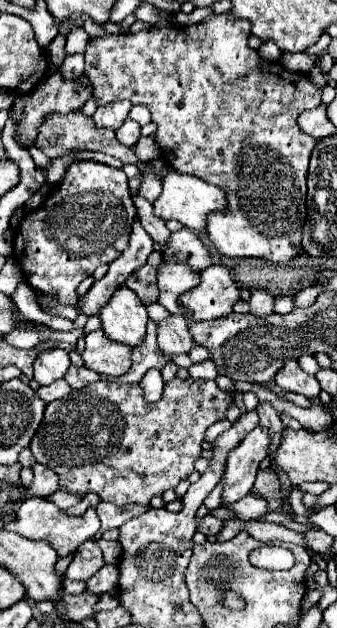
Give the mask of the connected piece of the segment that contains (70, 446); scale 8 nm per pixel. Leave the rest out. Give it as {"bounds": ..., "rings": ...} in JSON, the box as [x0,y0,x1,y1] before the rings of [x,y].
{"bounds":[30,378,232,506],"rings":[[[174,378],[164,386],[162,398],[154,404],[146,404],[142,388],[138,384],[94,382],[72,396],[54,400],[46,406],[42,426],[30,442],[30,450],[36,462],[52,468],[60,478],[60,488],[72,494],[96,492],[102,500],[116,506],[130,502],[150,504],[150,498],[174,488],[182,478],[194,472],[194,462],[202,456],[204,432],[218,420],[226,418],[232,404],[232,394],[218,388],[214,380],[178,380]]]}

